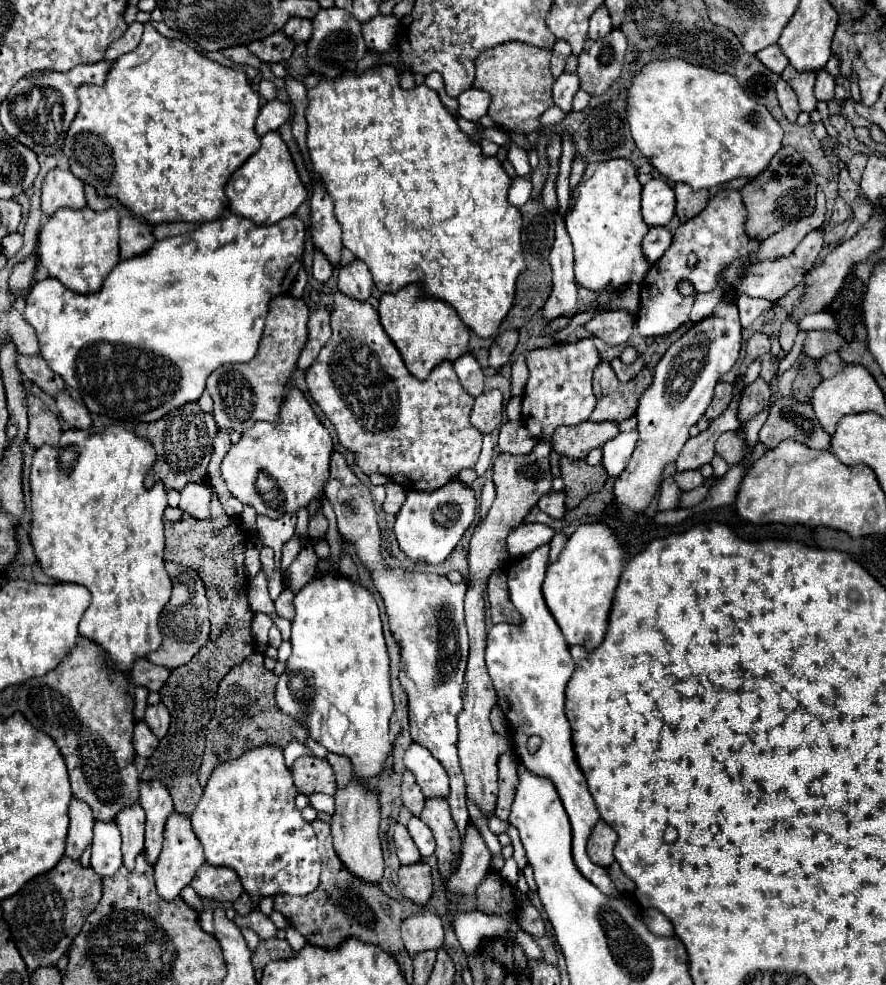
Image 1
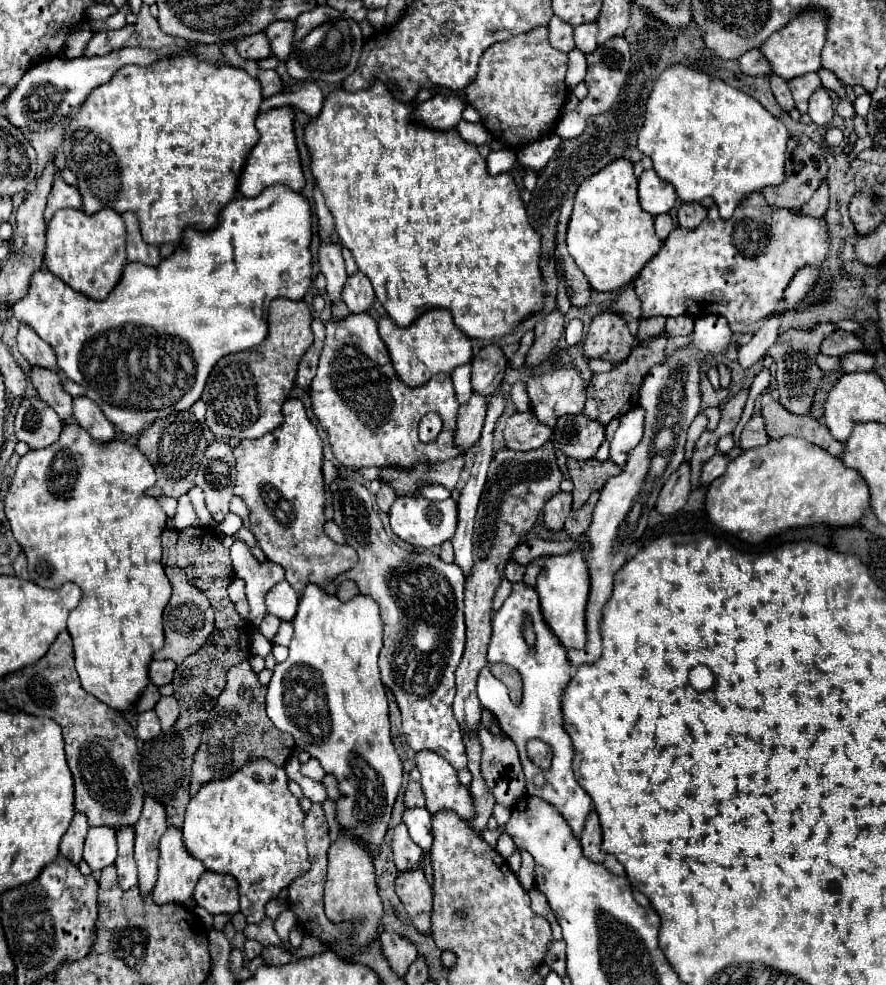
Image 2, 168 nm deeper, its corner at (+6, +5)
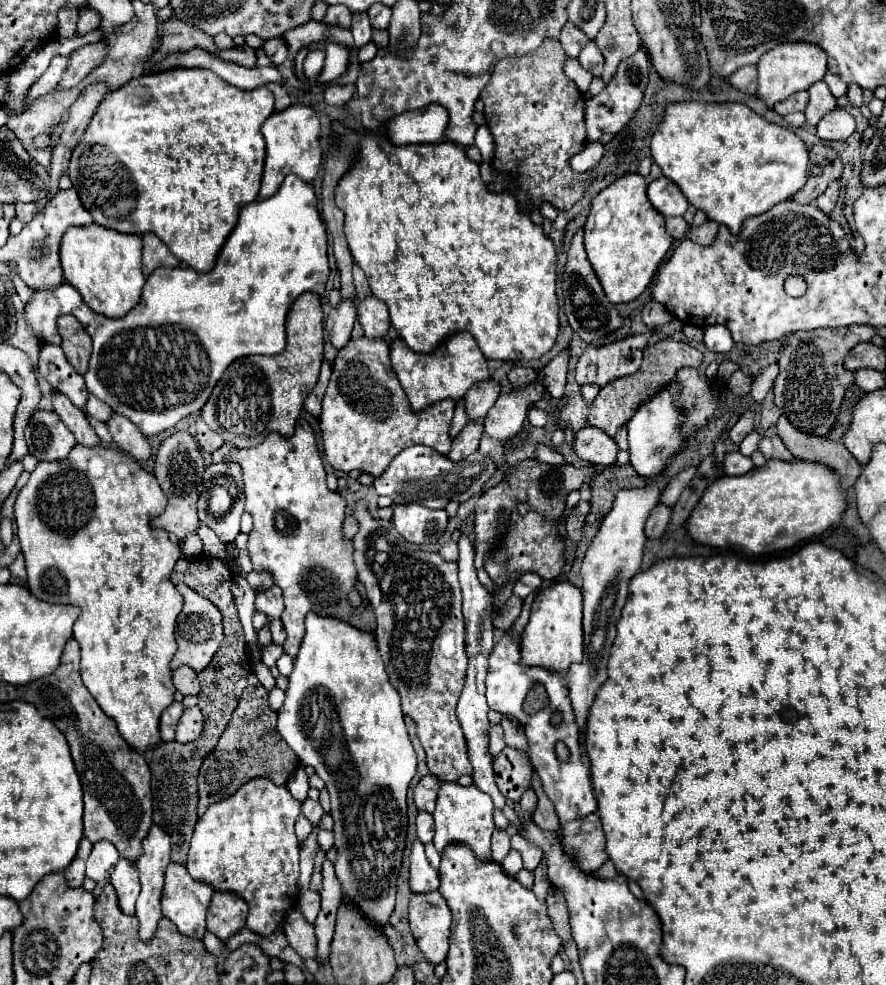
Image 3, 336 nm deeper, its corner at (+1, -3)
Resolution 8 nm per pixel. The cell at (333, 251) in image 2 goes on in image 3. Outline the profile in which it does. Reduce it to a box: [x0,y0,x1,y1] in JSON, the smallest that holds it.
[326,298,356,350]

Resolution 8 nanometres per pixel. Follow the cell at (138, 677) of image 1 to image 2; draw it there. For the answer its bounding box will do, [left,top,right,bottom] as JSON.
[151,660,175,686]

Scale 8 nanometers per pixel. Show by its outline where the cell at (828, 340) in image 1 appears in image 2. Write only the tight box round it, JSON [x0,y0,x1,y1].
[821,330,865,356]

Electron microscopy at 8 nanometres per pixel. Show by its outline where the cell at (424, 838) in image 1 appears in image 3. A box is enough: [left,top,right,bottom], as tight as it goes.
[416,812,434,844]

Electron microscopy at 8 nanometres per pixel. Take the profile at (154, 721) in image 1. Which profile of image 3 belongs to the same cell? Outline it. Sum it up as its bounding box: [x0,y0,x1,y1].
[176,706,202,742]

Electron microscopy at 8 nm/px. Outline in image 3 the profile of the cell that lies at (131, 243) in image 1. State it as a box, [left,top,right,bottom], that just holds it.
[142,234,178,276]

